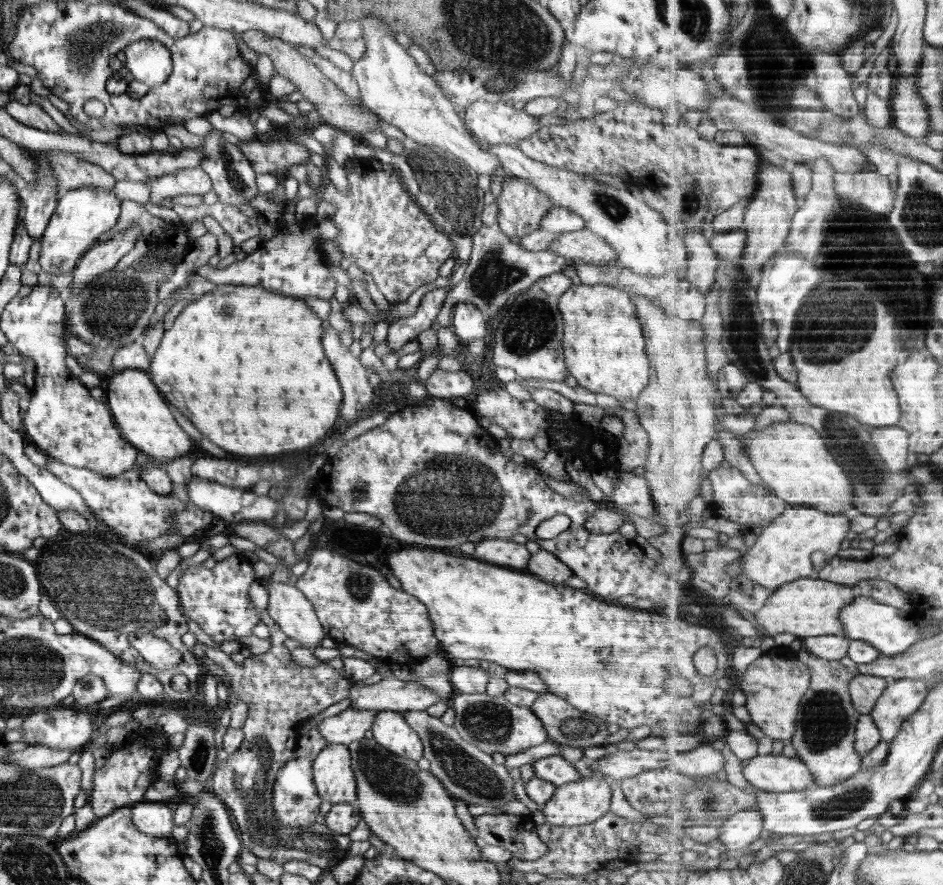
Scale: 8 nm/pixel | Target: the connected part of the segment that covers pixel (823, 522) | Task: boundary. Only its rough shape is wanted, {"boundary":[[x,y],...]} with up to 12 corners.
{"boundary":[[792,506],[743,553],[773,591],[837,557],[852,515]]}

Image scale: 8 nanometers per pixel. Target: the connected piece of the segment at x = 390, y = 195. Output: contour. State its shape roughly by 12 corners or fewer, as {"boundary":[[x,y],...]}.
{"boundary":[[354,157],[318,197],[345,264],[390,303],[438,278],[455,244],[396,170]]}

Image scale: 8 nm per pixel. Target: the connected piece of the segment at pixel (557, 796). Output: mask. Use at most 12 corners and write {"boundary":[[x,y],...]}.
{"boundary":[[606,778],[556,787],[541,808],[556,826],[582,826],[610,811]]}

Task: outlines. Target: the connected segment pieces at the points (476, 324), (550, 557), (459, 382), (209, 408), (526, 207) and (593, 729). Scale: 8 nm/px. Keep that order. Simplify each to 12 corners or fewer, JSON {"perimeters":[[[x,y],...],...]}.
{"perimeters":[[[456,303],[451,329],[462,344],[486,336],[485,316]],[[554,553],[530,555],[525,571],[553,585],[574,575]],[[466,371],[433,372],[428,396],[452,400],[475,393]],[[217,285],[148,374],[226,452],[324,438],[343,394],[322,320]],[[509,173],[496,224],[519,239],[554,207],[538,187]],[[548,691],[530,709],[547,738],[580,749],[605,746],[605,720]]]}

